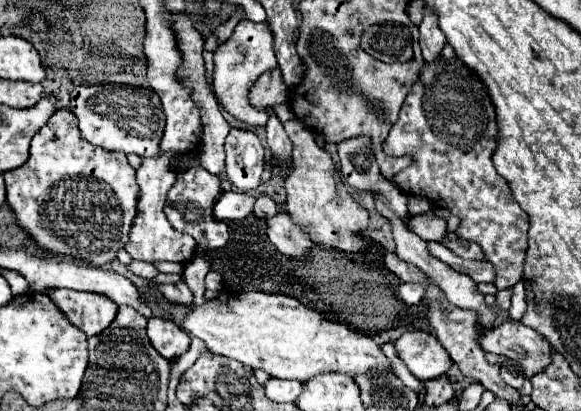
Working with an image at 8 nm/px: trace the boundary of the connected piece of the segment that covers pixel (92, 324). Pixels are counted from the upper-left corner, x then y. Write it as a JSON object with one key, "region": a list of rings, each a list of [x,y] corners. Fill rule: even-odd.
{"region":[[[56,288],[48,296],[86,336],[96,336],[106,330],[118,314],[118,304],[110,302],[104,294]]]}

